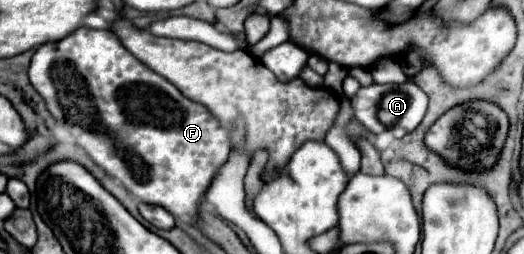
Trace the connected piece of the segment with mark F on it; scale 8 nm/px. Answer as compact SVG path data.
M80 28L64 40L42 44L32 56L30 82L44 98L50 114L64 126L74 126L68 130L76 144L82 146L100 168L118 178L132 196L140 202L166 208L174 218L190 216L190 222L198 224L200 200L230 154L226 130L218 126L218 120L210 116L202 104L194 104L182 96L172 82L134 58L110 30Z

